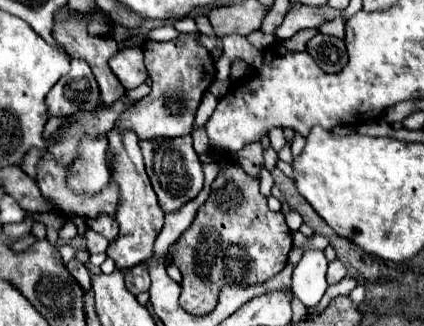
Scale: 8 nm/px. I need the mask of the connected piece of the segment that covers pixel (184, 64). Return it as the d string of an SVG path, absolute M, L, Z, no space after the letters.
M184 33L178 39L166 43L148 41L144 45L144 61L152 79L152 91L142 97L136 105L132 105L132 109L126 109L120 119L116 119L114 127L118 131L134 131L140 141L190 135L200 99L216 77L210 53L198 41L196 35Z

